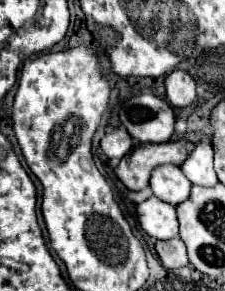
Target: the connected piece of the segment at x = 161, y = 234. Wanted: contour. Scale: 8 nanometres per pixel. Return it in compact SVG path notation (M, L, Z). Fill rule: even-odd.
M149 197L149 199L141 201L135 207L135 213L137 213L137 221L139 221L141 229L149 237L171 239L179 231L175 207L157 199L157 197Z

